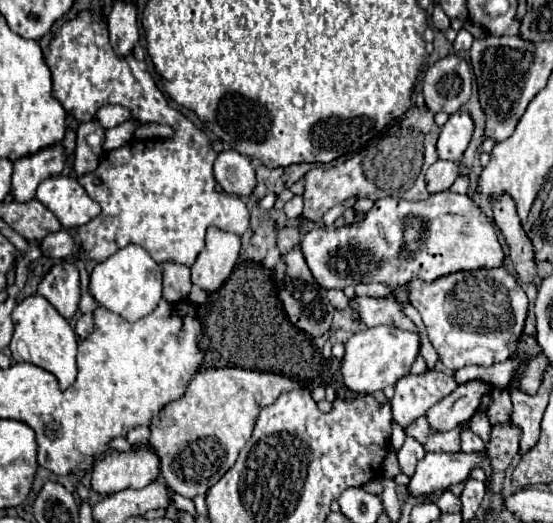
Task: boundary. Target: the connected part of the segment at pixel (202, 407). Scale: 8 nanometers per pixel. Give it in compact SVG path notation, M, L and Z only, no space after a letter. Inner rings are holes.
M240 367L200 371L192 379L186 395L166 405L150 425L150 445L160 459L160 473L168 487L188 499L204 495L238 459L240 449L252 435L258 411L272 405L282 391L298 385L284 375Z

